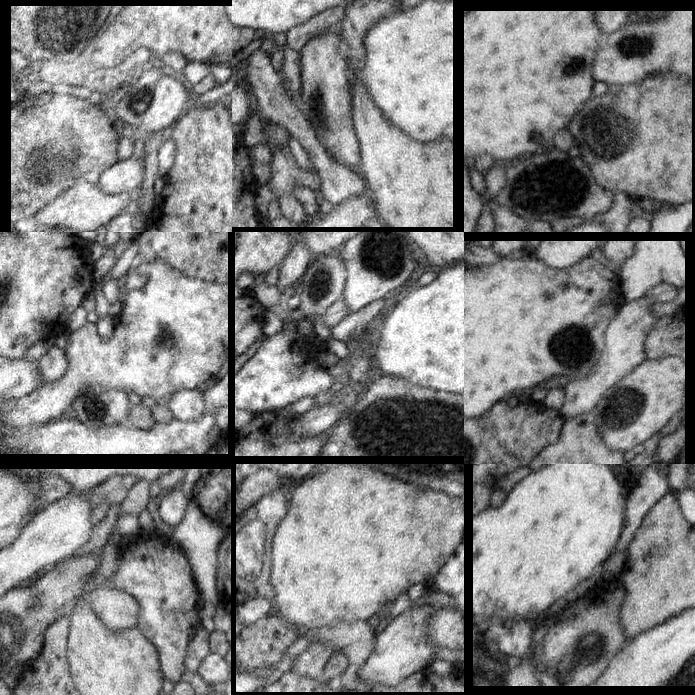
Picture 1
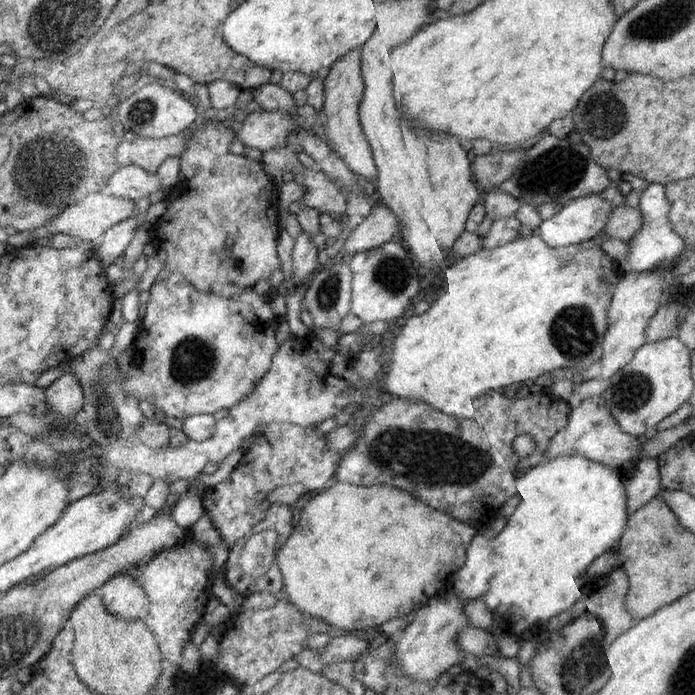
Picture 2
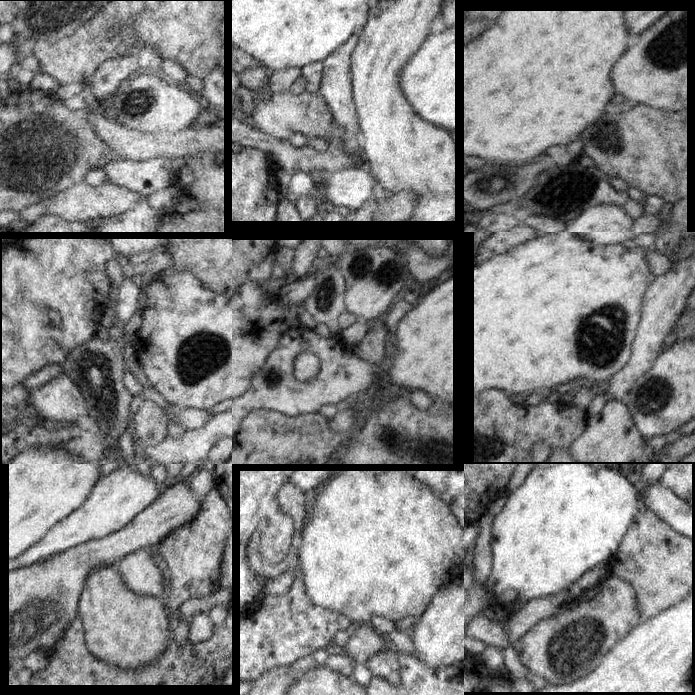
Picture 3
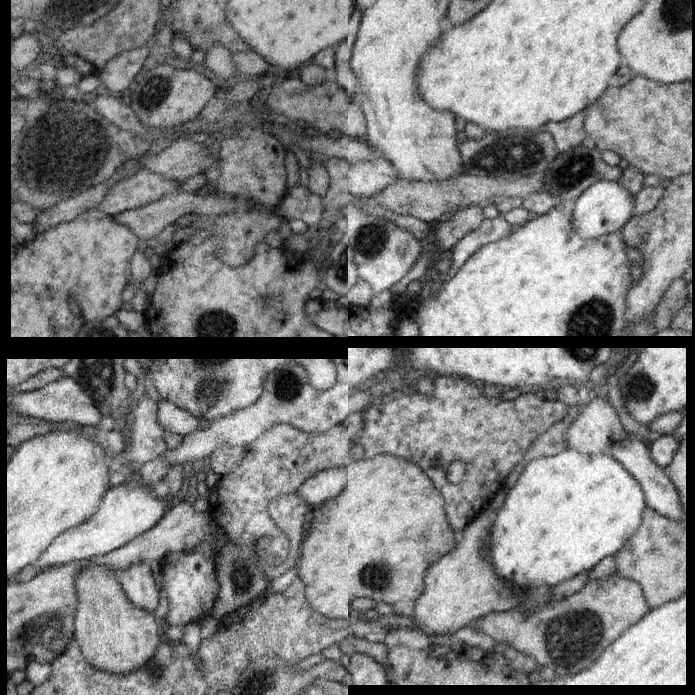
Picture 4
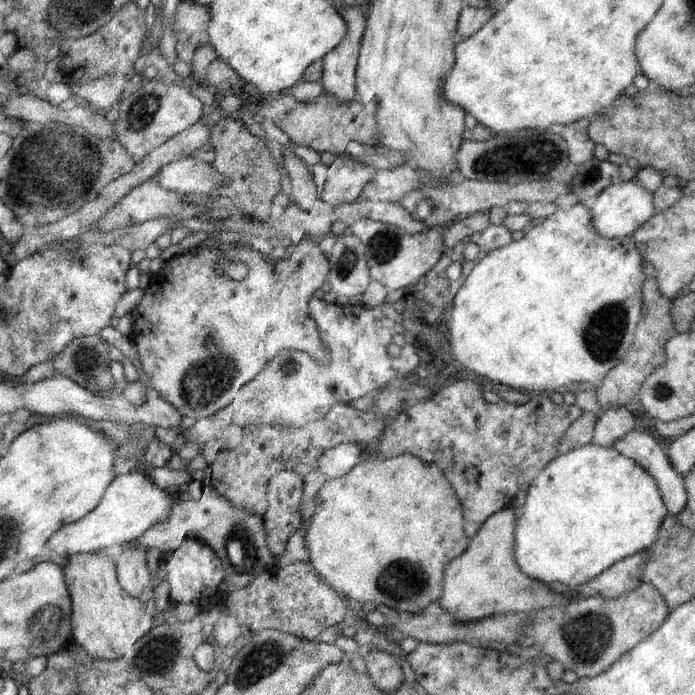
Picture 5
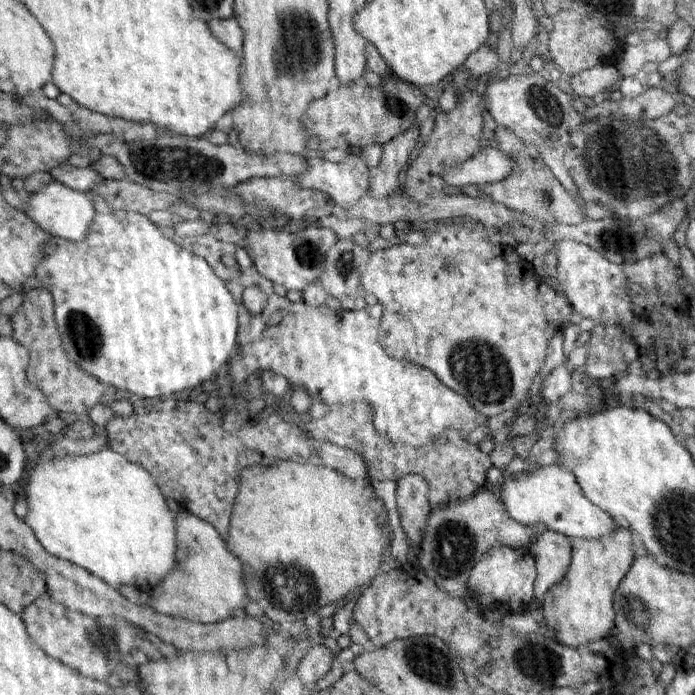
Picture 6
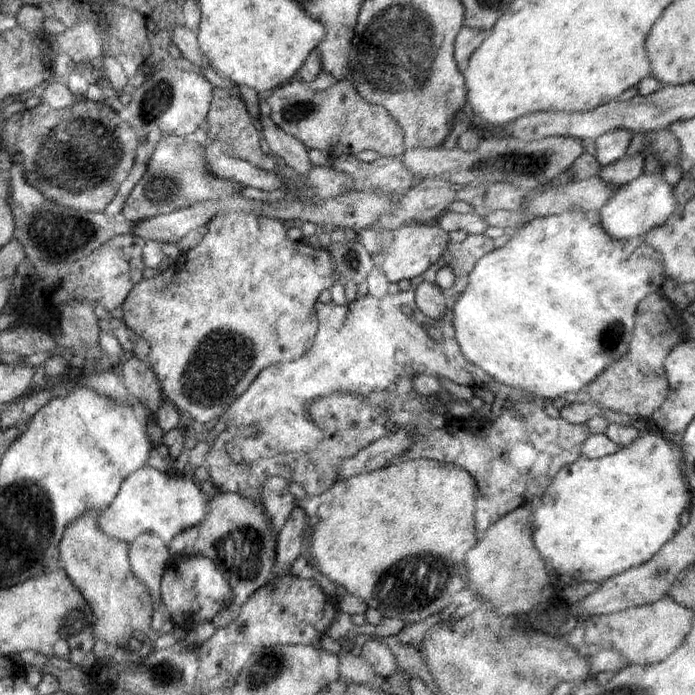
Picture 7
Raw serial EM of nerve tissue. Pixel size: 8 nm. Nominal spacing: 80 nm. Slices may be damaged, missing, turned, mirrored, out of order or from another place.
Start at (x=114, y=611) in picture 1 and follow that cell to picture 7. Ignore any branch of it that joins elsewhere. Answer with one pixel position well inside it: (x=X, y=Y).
(x=149, y=556)

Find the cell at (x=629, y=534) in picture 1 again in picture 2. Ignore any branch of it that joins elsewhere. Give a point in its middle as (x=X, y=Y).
(x=644, y=484)

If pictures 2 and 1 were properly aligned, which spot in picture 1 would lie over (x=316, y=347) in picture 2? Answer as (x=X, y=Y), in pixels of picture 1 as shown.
(x=313, y=327)

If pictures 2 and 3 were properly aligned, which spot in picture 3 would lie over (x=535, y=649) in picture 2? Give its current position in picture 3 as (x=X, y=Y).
(x=524, y=634)

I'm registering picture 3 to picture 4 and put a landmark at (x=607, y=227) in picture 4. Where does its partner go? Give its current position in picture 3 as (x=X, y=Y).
(x=637, y=232)

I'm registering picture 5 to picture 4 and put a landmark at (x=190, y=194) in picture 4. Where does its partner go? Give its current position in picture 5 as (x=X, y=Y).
(x=176, y=212)

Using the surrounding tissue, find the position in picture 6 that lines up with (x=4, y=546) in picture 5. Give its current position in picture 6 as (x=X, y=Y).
(x=687, y=539)

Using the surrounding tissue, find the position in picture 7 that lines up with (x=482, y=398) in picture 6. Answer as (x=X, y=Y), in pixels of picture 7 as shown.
(x=208, y=398)

